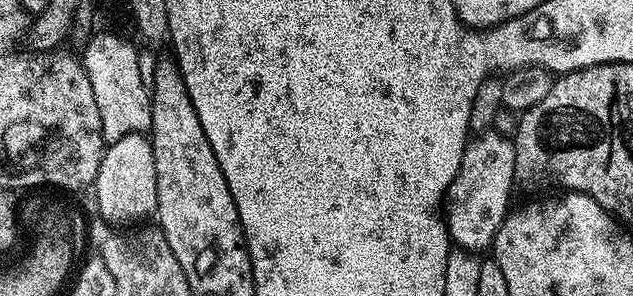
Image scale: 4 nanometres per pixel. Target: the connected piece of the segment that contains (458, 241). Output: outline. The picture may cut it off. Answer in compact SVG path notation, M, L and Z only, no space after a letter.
M486 132L466 145L459 172L447 191L447 229L454 247L470 252L488 251L492 247L497 230L510 213L509 197L513 194L516 177L512 137Z

